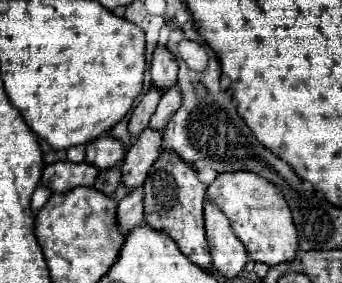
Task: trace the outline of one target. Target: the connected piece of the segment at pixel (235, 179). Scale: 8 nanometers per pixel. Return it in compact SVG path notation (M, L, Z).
M250 171L220 173L208 185L206 195L228 217L236 237L244 243L248 255L254 261L278 265L278 263L294 259L298 249L298 235L294 229L292 213L280 189L274 187L268 179L254 175Z

